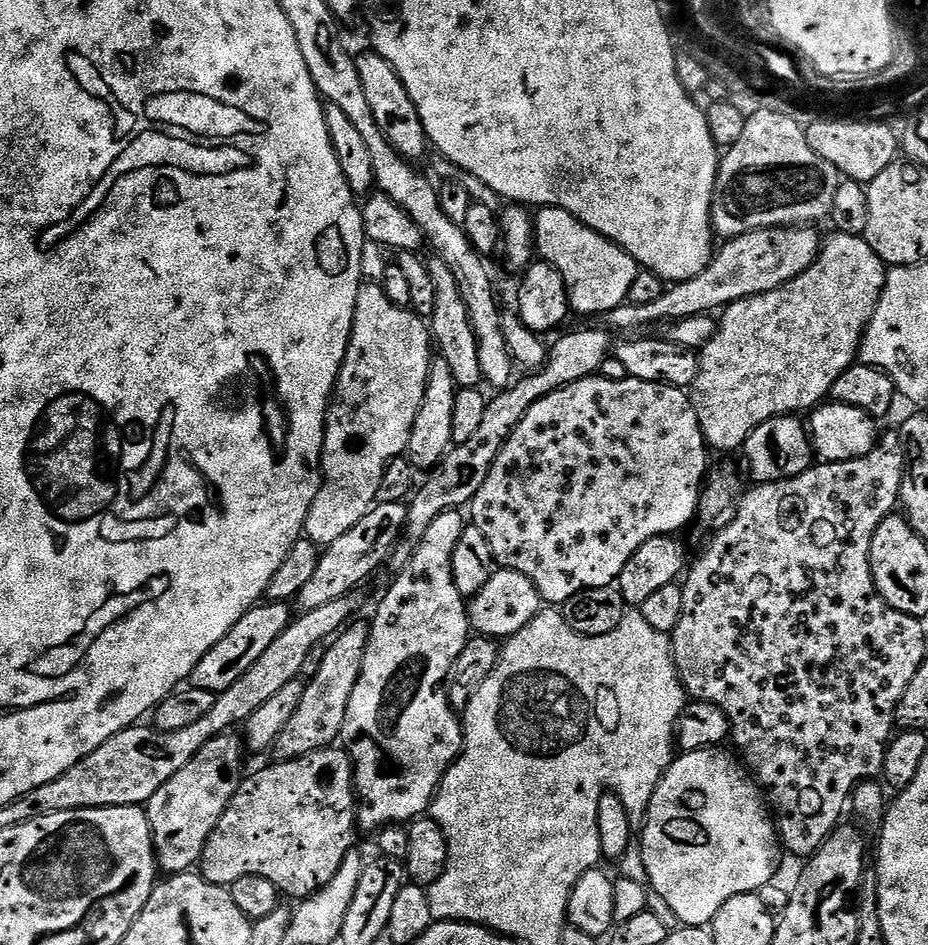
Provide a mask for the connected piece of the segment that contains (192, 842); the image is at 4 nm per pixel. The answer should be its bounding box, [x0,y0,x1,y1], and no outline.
[146,734,246,874]

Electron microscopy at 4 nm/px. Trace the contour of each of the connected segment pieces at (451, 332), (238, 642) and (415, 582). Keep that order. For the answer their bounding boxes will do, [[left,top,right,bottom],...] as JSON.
[[427,255,481,388],[190,602,290,694],[342,510,470,830]]

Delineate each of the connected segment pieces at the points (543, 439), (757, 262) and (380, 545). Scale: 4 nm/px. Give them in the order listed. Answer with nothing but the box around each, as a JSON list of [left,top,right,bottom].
[[470,374,710,606],[602,226,822,329],[298,502,408,612]]

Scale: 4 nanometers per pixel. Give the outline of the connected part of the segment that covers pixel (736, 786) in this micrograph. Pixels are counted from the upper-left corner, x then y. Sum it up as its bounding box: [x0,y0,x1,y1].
[639,748,782,928]

